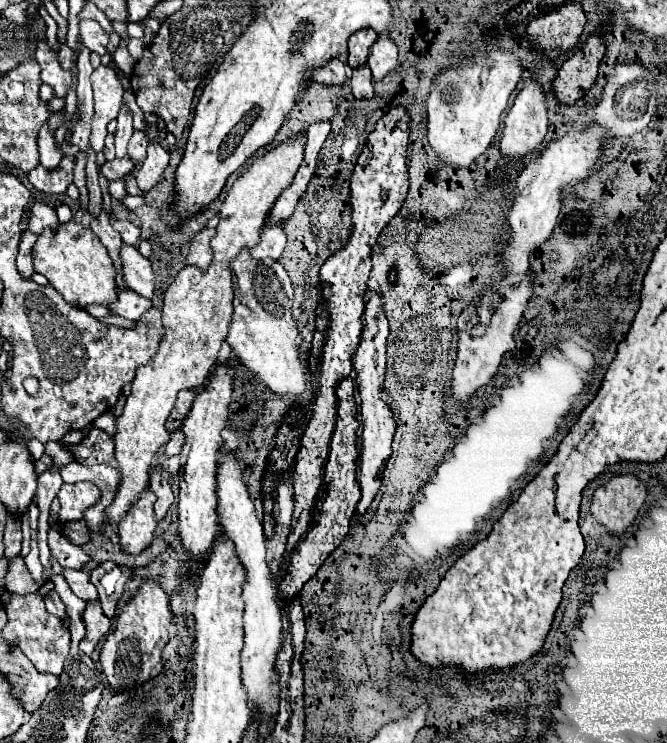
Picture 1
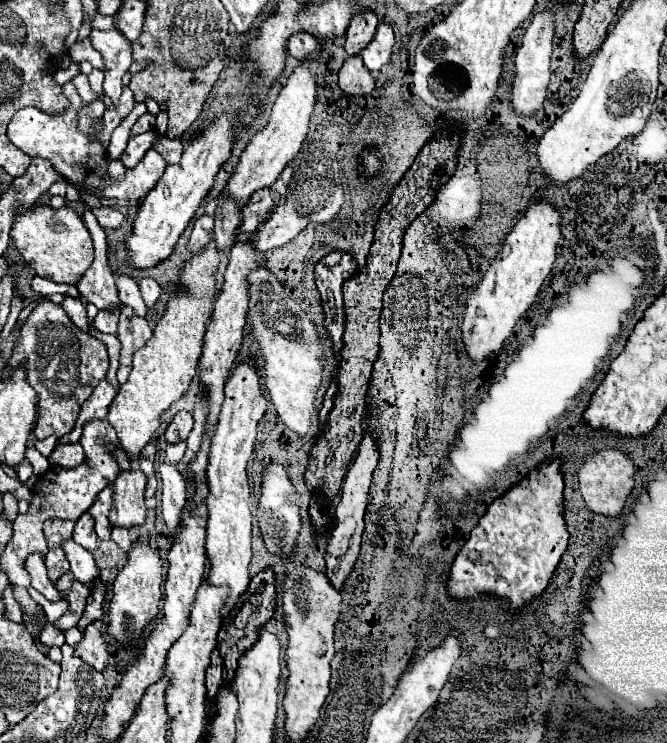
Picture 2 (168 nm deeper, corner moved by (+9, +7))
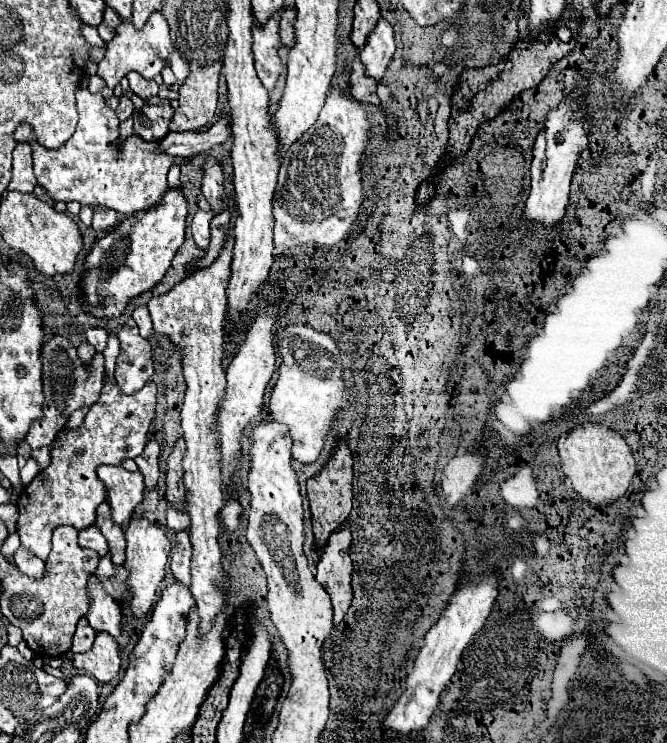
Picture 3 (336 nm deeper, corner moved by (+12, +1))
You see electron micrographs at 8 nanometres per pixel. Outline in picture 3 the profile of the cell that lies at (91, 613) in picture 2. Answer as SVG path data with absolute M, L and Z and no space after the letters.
M80 618L70 650L72 652L86 652L86 650L90 650L92 648L92 642L94 642L94 636L96 636L96 630L88 624L86 618Z

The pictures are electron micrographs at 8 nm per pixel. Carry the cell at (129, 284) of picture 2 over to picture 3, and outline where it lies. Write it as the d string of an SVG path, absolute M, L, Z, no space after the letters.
M138 306L134 312L132 312L132 318L136 320L138 328L140 328L140 336L144 338L150 338L154 334L152 330L152 322L150 322L150 316L148 316L148 310L144 306Z

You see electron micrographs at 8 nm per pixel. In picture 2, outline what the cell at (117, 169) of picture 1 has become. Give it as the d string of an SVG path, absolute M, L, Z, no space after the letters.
M151 130L151 132L145 132L145 134L139 134L139 136L133 136L129 140L129 146L125 150L125 154L121 156L121 162L125 168L135 168L139 164L139 160L145 156L145 152L149 148L155 146L157 140L165 138L167 134L161 134L159 130Z

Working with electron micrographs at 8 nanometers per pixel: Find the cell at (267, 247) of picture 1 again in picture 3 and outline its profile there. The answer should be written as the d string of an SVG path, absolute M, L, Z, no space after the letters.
M334 88L320 112L318 122L292 144L288 154L280 162L278 186L274 192L274 244L280 248L294 248L304 242L318 242L320 246L334 246L344 238L344 234L354 224L360 204L362 204L362 180L360 180L360 156L368 150L370 138L370 116L364 104L356 102L348 92Z

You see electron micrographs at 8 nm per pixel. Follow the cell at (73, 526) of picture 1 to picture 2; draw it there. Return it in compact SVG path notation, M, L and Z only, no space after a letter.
M85 512L77 524L75 524L75 532L73 532L73 540L77 544L81 544L85 550L93 552L99 548L99 540L97 540L97 534L93 530L93 520L91 520L91 514Z

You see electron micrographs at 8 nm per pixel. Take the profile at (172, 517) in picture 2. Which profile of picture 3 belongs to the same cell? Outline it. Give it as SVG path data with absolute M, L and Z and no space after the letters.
M172 530L172 558L170 568L174 572L174 578L178 582L184 582L190 586L190 556L192 556L192 544L188 542L186 530Z

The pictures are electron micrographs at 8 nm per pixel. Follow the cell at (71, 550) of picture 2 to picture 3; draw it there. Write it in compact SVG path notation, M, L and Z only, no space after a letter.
M96 574L88 576L88 592L92 596L90 610L86 614L86 620L96 632L108 632L114 634L114 640L120 646L126 646L130 642L130 636L122 632L120 628L120 606L106 594L100 578Z

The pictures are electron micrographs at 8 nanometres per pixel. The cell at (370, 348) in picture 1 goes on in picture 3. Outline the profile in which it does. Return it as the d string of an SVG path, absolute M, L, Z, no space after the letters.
M344 522L326 542L316 564L316 580L332 598L334 622L340 624L352 602L352 532L350 524Z

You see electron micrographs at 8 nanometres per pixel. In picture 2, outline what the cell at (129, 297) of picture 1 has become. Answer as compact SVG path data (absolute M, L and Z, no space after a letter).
M101 310L95 320L93 320L93 328L97 332L105 332L105 334L115 334L117 332L117 318L119 318L119 310L113 310L113 312L107 312L107 310Z

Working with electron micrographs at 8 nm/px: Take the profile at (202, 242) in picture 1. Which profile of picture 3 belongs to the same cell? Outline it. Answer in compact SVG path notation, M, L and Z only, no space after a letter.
M196 212L192 218L192 236L196 240L196 246L206 250L210 244L210 220L214 218L212 212Z

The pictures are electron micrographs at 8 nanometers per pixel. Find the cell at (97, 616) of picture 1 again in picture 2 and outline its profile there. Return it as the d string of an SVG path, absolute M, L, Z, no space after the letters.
M95 620L87 626L81 642L75 646L75 654L99 672L103 672L107 668L111 654L109 654L109 646L105 642L105 636L103 636L103 622L101 620Z

